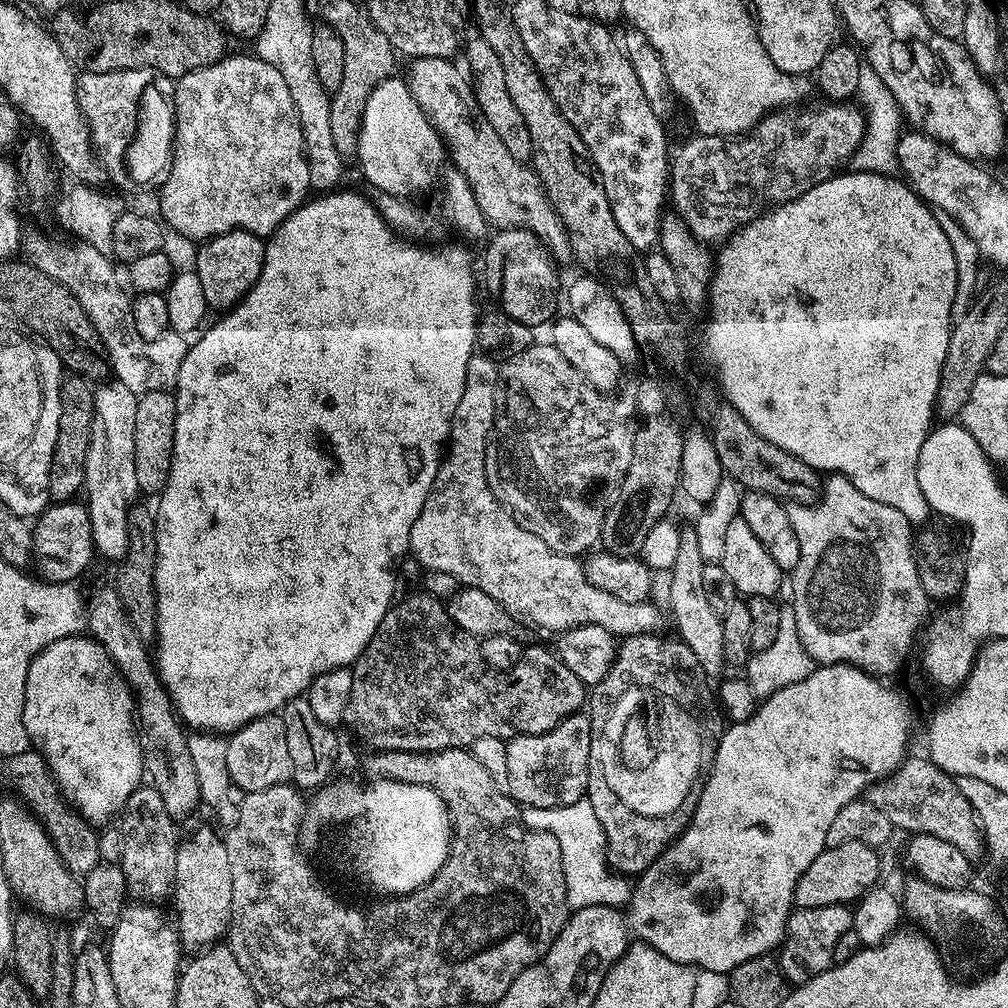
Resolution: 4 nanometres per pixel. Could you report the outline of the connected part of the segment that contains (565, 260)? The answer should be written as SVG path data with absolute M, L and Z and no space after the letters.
M424 56L415 59L406 75L410 94L421 110L428 115L433 128L440 133L447 149L450 148L455 168L470 182L474 198L493 229L522 228L539 240L553 265L572 264L572 242L564 223L544 193L544 187L535 171L525 161L514 158L498 134L490 130L480 132L479 123L472 124L474 108L470 103L470 84L447 57Z

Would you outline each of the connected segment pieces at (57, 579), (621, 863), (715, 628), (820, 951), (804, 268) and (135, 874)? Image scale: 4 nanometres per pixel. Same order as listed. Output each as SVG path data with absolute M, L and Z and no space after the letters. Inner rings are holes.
M52 502L35 517L34 564L40 567L45 581L50 584L71 584L92 564L96 547L92 541L92 527L87 507L80 502Z
M599 770L588 777L586 799L594 806L594 814L598 814L598 822L602 822L604 831L604 850L609 865L614 866L620 874L645 872L656 859L664 853L665 848L692 823L692 808L685 806L674 810L669 816L639 816L623 804L610 790L606 778L602 778Z
M694 542L681 543L678 550L678 562L670 570L672 581L668 584L668 604L672 607L672 620L676 623L679 639L694 652L698 663L702 666L705 677L723 677L726 672L724 651L722 650L721 616L714 614L710 602L706 598L702 586L702 570L706 561L700 556L698 546Z
M846 904L834 906L814 906L796 908L788 916L788 925L784 927L784 938L778 945L778 963L780 972L789 985L804 984L812 976L822 974L833 965L834 946L838 938L852 927L853 909Z
M848 170L843 174L831 176L826 182L814 186L814 190L806 190L806 194L802 194L790 202L781 204L778 208L765 212L757 220L752 220L751 223L745 225L744 228L737 232L731 240L727 241L721 247L724 249L721 250L720 256L718 252L714 260L712 286L710 289L712 322L708 326L708 348L712 351L712 356L717 362L716 372L720 375L718 384L722 389L724 399L732 403L734 410L738 410L738 414L742 414L742 418L746 418L746 422L750 422L750 426L754 426L754 430L758 434L762 434L762 438L766 438L766 442L774 442L774 446L794 454L794 458L806 462L810 467L815 468L817 473L845 476L850 483L858 486L858 490L862 490L862 494L866 494L866 498L874 498L874 502L886 502L886 506L894 506L894 510L901 512L907 519L911 516L921 516L924 521L927 521L930 516L930 509L926 498L922 494L922 490L918 486L918 454L922 450L922 442L926 442L928 433L934 427L932 416L934 420L936 395L938 394L942 366L946 362L946 350L950 346L950 334L952 333L952 325L954 323L950 314L950 306L954 306L954 294L958 286L958 270L954 262L954 250L950 250L950 238L946 238L946 233L942 231L942 226L938 226L936 212L929 205L925 204L903 179L897 178L895 180L894 177L895 175L882 172L857 172L855 170Z
M141 786L130 794L130 798L124 803L122 817L124 821L118 824L121 834L124 836L125 849L122 850L122 856L119 860L119 866L126 874L128 891L133 897L139 898L144 902L159 901L159 896L164 896L173 891L174 881L176 879L176 845L178 835L176 836L177 821L166 810L166 802L162 802L162 794L151 786Z

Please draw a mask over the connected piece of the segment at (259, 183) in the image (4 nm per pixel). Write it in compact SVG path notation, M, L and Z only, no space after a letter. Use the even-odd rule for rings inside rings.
M249 54L249 56L228 56L218 58L210 66L202 66L198 70L194 70L190 74L179 77L174 84L174 143L172 146L172 168L168 172L168 177L164 183L164 187L159 189L158 197L160 196L160 212L163 223L167 225L169 229L172 228L180 236L185 236L188 240L196 240L195 242L203 242L211 240L214 236L221 236L224 232L231 232L233 228L241 228L243 232L252 232L255 236L261 238L267 238L275 232L276 227L279 226L282 221L288 217L291 212L296 211L301 204L305 203L309 199L310 189L312 183L310 182L310 170L308 169L308 159L304 157L304 139L302 138L302 126L298 122L298 114L296 113L296 107L294 106L294 98L290 98L290 86L286 86L286 81L282 79L282 74L274 65L268 64L265 60L257 58L255 55Z

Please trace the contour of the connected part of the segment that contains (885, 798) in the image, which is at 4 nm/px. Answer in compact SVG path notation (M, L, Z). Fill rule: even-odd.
M909 755L892 776L868 789L866 799L890 818L893 829L900 831L901 828L907 834L937 836L965 850L971 849L972 839L978 836L973 813L957 795L953 777L931 759L921 756Z

